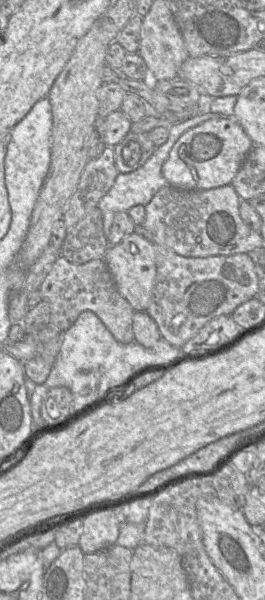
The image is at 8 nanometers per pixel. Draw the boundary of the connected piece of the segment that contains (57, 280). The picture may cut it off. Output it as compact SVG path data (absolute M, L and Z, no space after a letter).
M61 255L40 285L39 291L42 300L50 305L50 324L61 332L67 331L83 311L89 310L100 318L118 342L134 342L132 323L135 310L118 291L104 259L94 259L79 265L70 263Z

